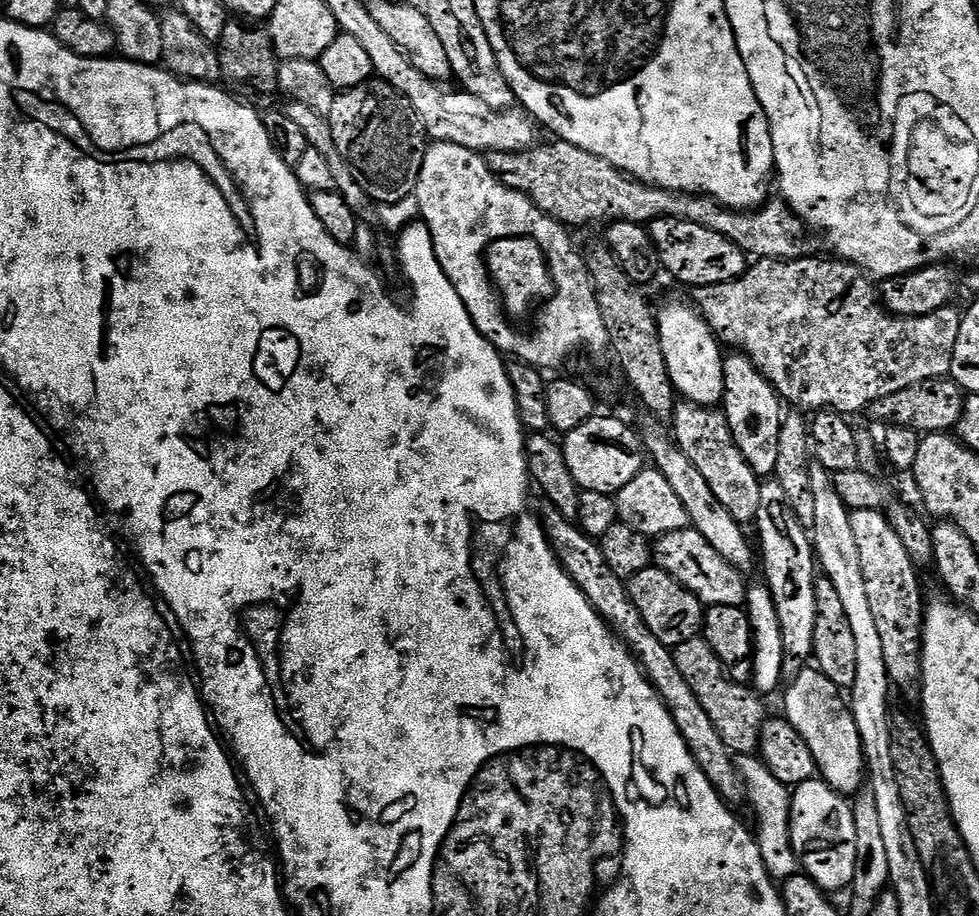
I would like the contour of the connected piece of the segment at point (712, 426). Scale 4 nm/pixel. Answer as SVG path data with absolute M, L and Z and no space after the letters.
M682 400L674 408L670 424L671 427L674 426L677 447L701 471L719 504L741 524L753 523L760 508L760 500L764 496L764 490L760 486L762 482L742 458L741 451L730 434L728 419L723 411L709 405Z

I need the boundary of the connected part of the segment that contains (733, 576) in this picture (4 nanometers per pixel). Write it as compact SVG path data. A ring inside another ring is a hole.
M691 526L659 537L652 544L652 564L674 577L706 606L717 604L739 608L745 603L745 577L734 566L730 566L730 562L726 562L726 558L722 558L722 554L718 554L718 550L714 550L714 546L710 546L710 542L706 542L706 538L702 538L702 534Z

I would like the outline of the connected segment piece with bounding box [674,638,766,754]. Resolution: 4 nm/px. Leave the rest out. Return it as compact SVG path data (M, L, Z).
M702 638L679 644L674 650L674 655L678 662L678 670L682 670L686 682L702 702L706 714L710 714L710 722L714 722L729 753L755 753L760 746L760 727L764 725L766 719L764 704L760 701L763 699L751 687L735 684L728 679L720 659Z

